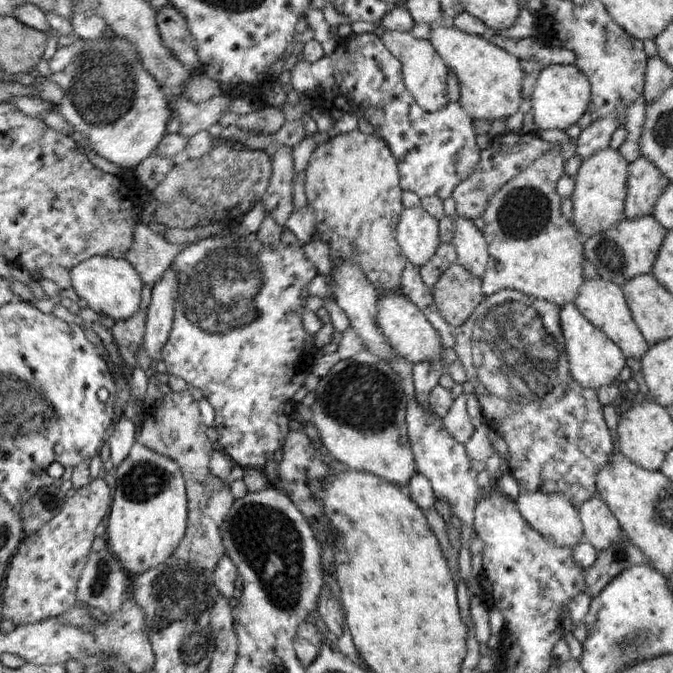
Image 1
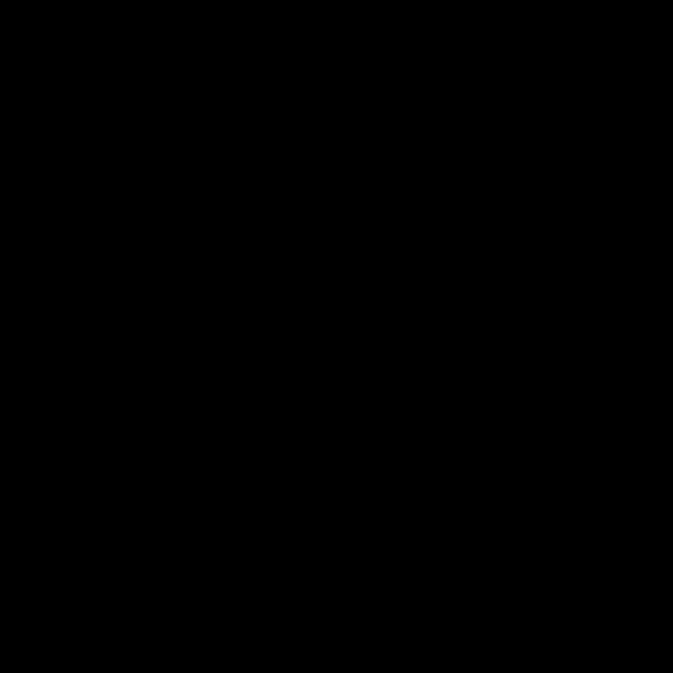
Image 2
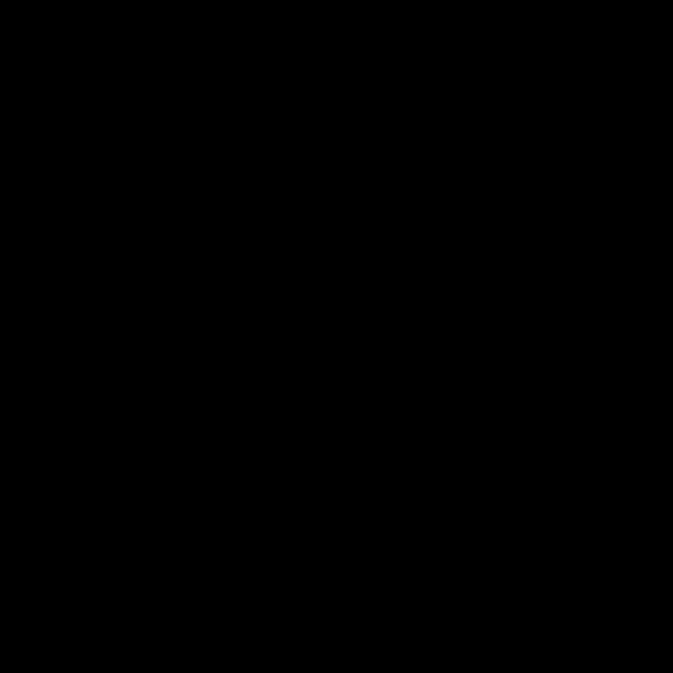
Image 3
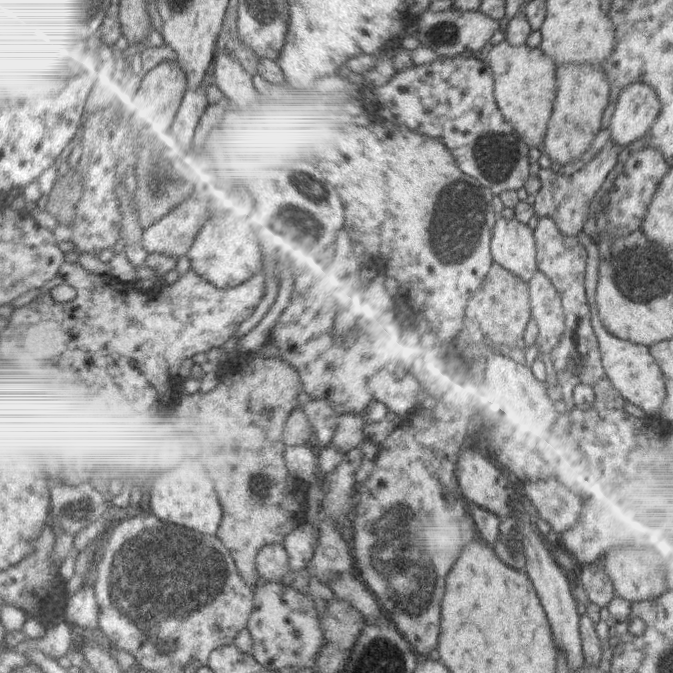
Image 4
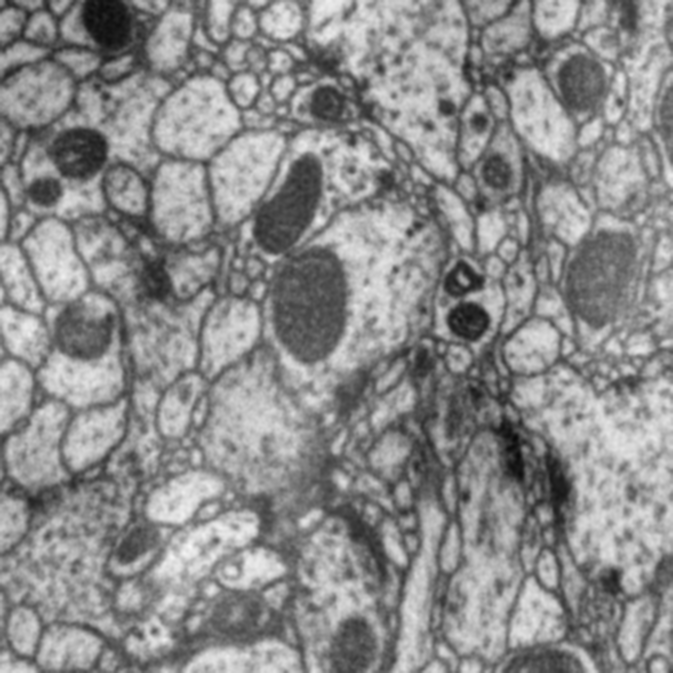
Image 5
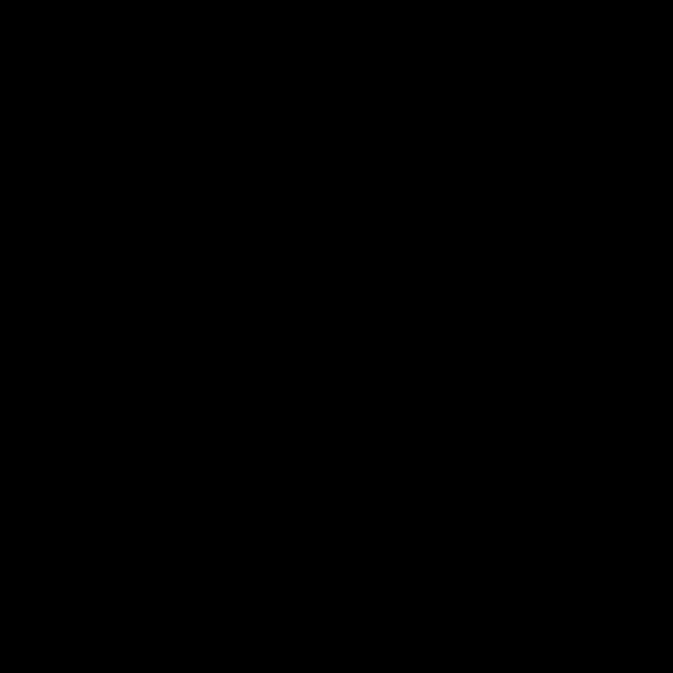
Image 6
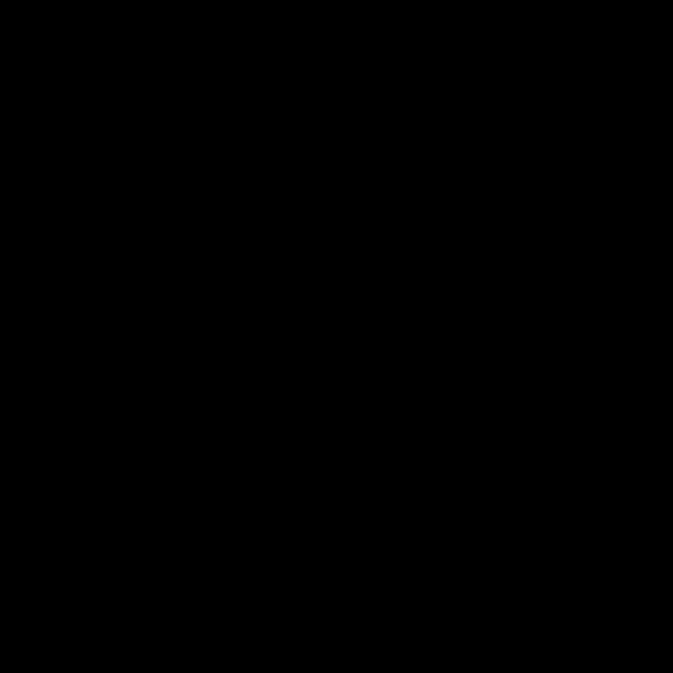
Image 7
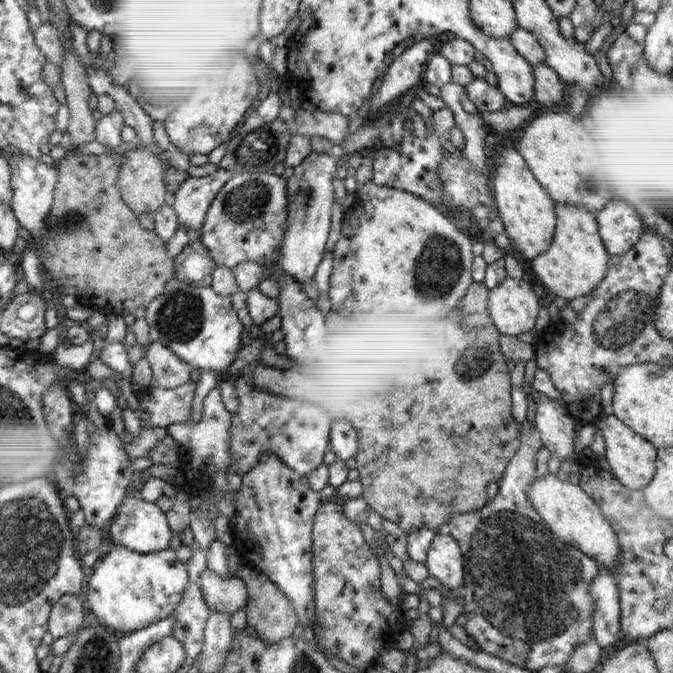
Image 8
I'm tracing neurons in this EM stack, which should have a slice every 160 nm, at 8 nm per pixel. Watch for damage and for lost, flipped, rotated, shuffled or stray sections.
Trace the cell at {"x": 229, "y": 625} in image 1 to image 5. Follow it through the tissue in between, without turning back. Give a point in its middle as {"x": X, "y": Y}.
{"x": 475, "y": 615}

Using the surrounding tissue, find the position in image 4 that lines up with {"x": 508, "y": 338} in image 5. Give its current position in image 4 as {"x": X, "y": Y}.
{"x": 260, "y": 245}

